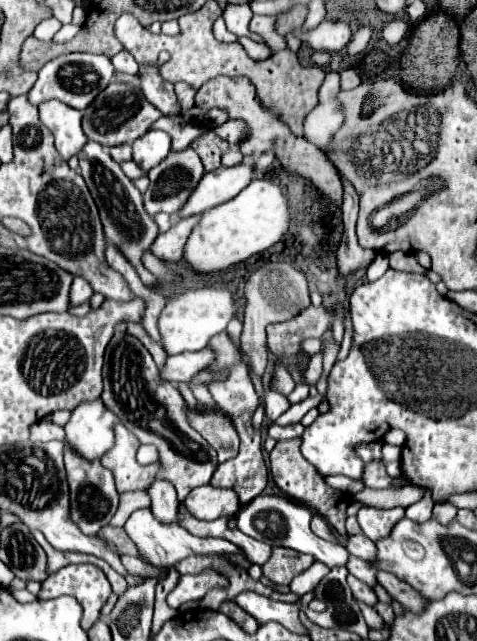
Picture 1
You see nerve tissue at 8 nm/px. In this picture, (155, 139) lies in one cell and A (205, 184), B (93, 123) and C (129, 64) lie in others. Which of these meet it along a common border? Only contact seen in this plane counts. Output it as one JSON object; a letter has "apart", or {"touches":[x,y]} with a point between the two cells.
{"A":"apart","B":{"touches":[140,136]},"C":"apart"}

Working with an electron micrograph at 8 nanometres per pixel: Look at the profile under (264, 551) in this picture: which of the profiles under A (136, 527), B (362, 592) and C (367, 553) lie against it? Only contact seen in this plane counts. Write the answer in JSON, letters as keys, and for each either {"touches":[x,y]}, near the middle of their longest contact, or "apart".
{"A":{"touches":[236,546]},"B":"apart","C":"apart"}

